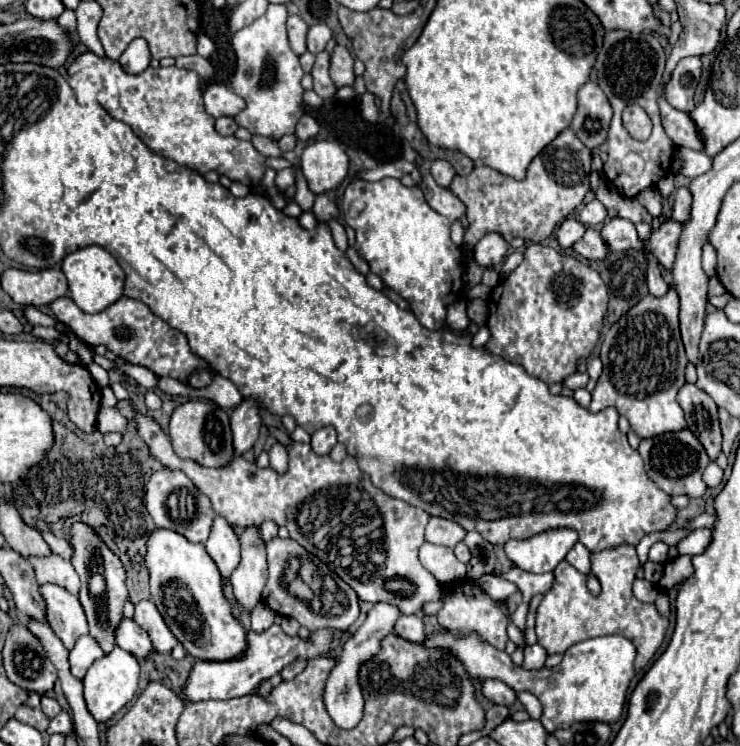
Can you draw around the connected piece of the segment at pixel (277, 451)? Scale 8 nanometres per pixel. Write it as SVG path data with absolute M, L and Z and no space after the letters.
M275 444L269 450L269 458L271 458L271 468L277 474L285 474L287 472L287 452L285 452L285 448L281 444Z

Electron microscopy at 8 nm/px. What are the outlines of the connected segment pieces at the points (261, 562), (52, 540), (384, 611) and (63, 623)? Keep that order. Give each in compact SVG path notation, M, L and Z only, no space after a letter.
M247 526L241 540L241 562L231 574L235 600L243 610L251 610L261 602L261 592L267 580L265 542L259 526Z
M41 532L43 540L47 542L47 546L51 548L53 554L59 554L63 556L65 560L71 558L71 548L69 548L69 542L65 538L59 538L59 536L53 536L53 532Z
M377 602L377 604L369 610L365 622L343 642L343 650L341 650L341 654L339 654L339 658L337 658L337 664L335 664L335 668L329 672L329 678L325 680L325 688L323 688L325 708L327 708L329 716L331 716L331 720L333 720L339 728L351 730L351 728L355 728L355 726L361 722L365 700L363 700L361 686L359 686L359 680L357 680L357 678L359 678L359 670L361 670L361 666L363 666L367 660L371 660L373 656L379 654L379 650L381 650L381 640L383 640L389 632L393 632L393 624L395 624L397 618L399 618L397 608L393 608L393 606L385 604L385 602Z
M41 584L39 594L47 604L45 618L49 628L65 644L65 648L71 650L79 636L89 634L87 618L79 598L55 584Z

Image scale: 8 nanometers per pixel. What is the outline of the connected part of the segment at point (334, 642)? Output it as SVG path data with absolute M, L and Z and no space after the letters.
M273 624L269 630L257 634L249 632L249 648L241 660L229 660L225 664L209 664L197 662L187 678L181 696L187 702L201 702L201 700L229 700L247 696L261 680L267 680L279 674L287 664L291 664L297 656L305 656L307 660L321 656L321 652L339 646L341 636L333 636L333 632L313 632L309 642L303 642L299 636L287 636L279 624Z

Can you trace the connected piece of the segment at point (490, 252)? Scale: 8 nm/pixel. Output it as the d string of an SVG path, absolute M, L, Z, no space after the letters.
M497 232L485 234L477 246L475 246L475 260L479 262L479 266L497 266L505 260L509 250L509 244L505 242L505 238Z

